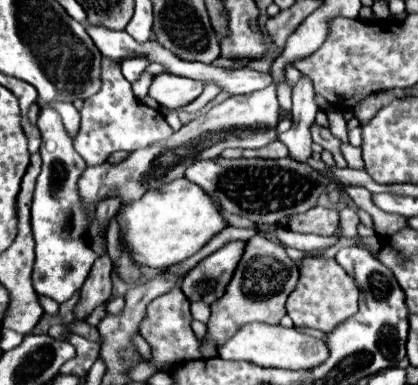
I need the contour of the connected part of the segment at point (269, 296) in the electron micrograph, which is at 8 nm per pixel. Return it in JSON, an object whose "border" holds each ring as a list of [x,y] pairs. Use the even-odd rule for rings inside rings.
{"border":[[[256,234],[246,240],[244,256],[236,266],[236,272],[220,300],[212,304],[212,316],[208,320],[208,340],[214,344],[222,344],[228,340],[240,326],[248,322],[266,322],[278,324],[286,314],[286,298],[296,288],[298,282],[298,266],[288,258],[286,250],[280,244],[270,242],[264,234]]]}

